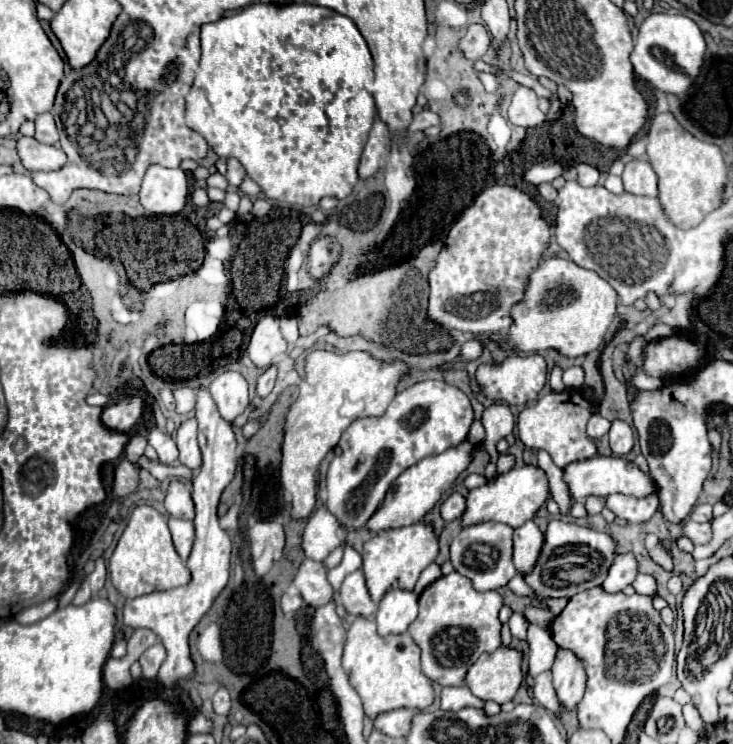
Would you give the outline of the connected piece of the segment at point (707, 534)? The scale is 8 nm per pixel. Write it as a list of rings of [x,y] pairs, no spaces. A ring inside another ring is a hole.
[[[685,520],[681,524],[681,532],[683,536],[687,536],[693,544],[707,544],[711,540],[711,524],[709,522],[693,522],[693,520]]]

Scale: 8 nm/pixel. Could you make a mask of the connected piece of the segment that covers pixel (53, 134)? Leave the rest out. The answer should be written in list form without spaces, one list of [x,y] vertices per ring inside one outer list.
[[[39,114],[35,118],[35,138],[43,144],[55,144],[59,140],[59,132],[51,114]]]

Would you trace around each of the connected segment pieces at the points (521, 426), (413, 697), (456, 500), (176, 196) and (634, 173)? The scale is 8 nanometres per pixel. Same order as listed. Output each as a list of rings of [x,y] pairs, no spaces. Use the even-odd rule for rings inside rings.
[[[567,390],[565,394],[549,392],[543,398],[529,404],[527,408],[523,408],[517,418],[517,434],[523,440],[523,444],[533,450],[547,450],[559,468],[565,468],[571,462],[597,456],[597,446],[585,432],[585,424],[593,414],[593,406],[581,394],[579,404],[575,404],[571,400],[573,396],[575,396],[573,390]]]
[[[363,616],[355,618],[355,622],[347,630],[343,668],[349,676],[349,682],[363,700],[367,716],[375,718],[377,714],[395,708],[425,710],[433,704],[433,686],[431,680],[421,672],[419,654],[419,646],[407,632],[381,638],[373,620],[367,620]]]
[[[453,492],[441,506],[441,516],[445,522],[451,522],[451,520],[459,520],[465,512],[465,496],[461,496],[459,492]]]
[[[151,166],[139,190],[139,198],[145,210],[151,214],[177,214],[187,202],[187,176],[181,168]]]
[[[629,160],[623,170],[625,190],[639,196],[657,196],[657,174],[647,160]]]

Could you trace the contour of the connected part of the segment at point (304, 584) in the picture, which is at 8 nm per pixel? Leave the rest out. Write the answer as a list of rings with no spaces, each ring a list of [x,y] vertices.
[[[305,558],[293,578],[293,584],[305,604],[311,608],[325,606],[333,598],[333,588],[327,580],[327,568],[323,566],[323,562]]]

